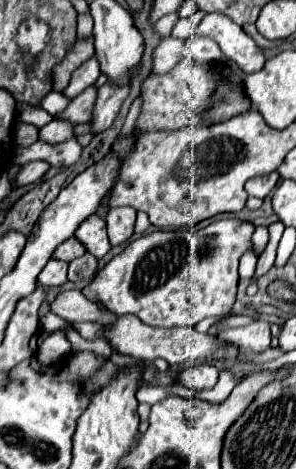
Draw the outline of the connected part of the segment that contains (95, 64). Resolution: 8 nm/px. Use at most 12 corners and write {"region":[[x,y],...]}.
{"region":[[93,54],[71,76],[63,90],[75,98],[99,78],[99,60]]}

